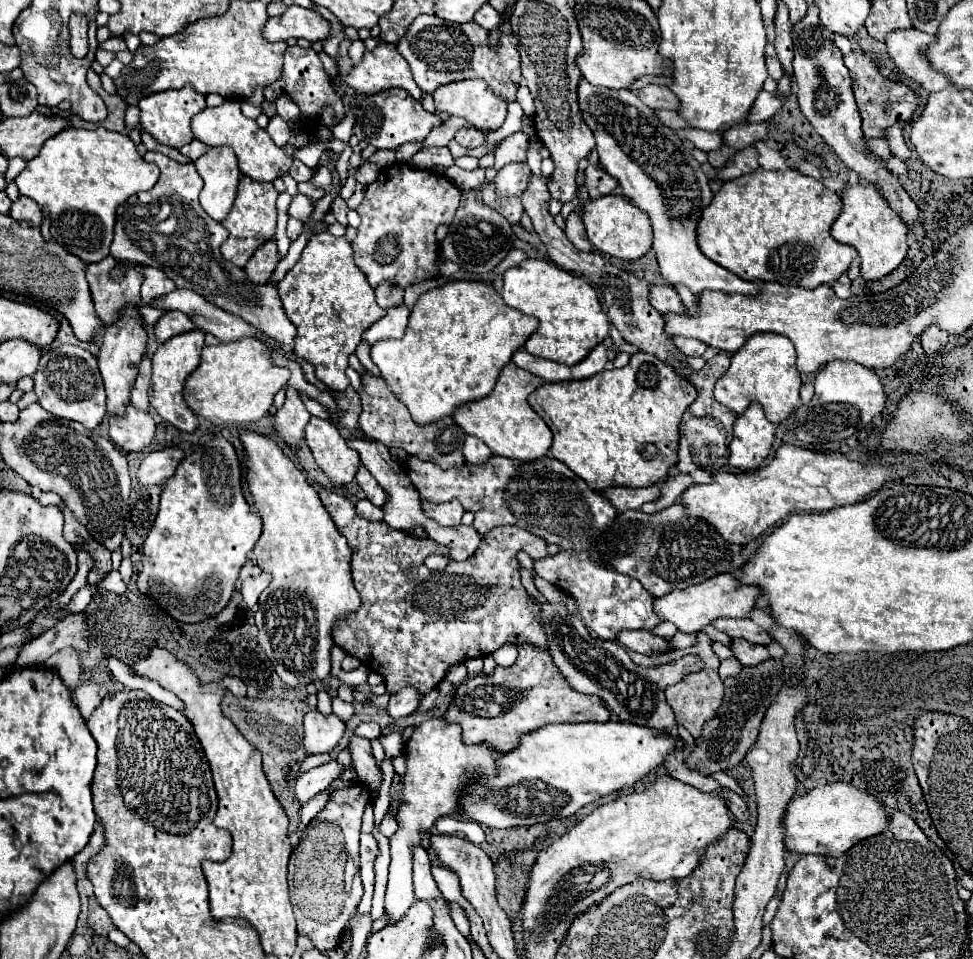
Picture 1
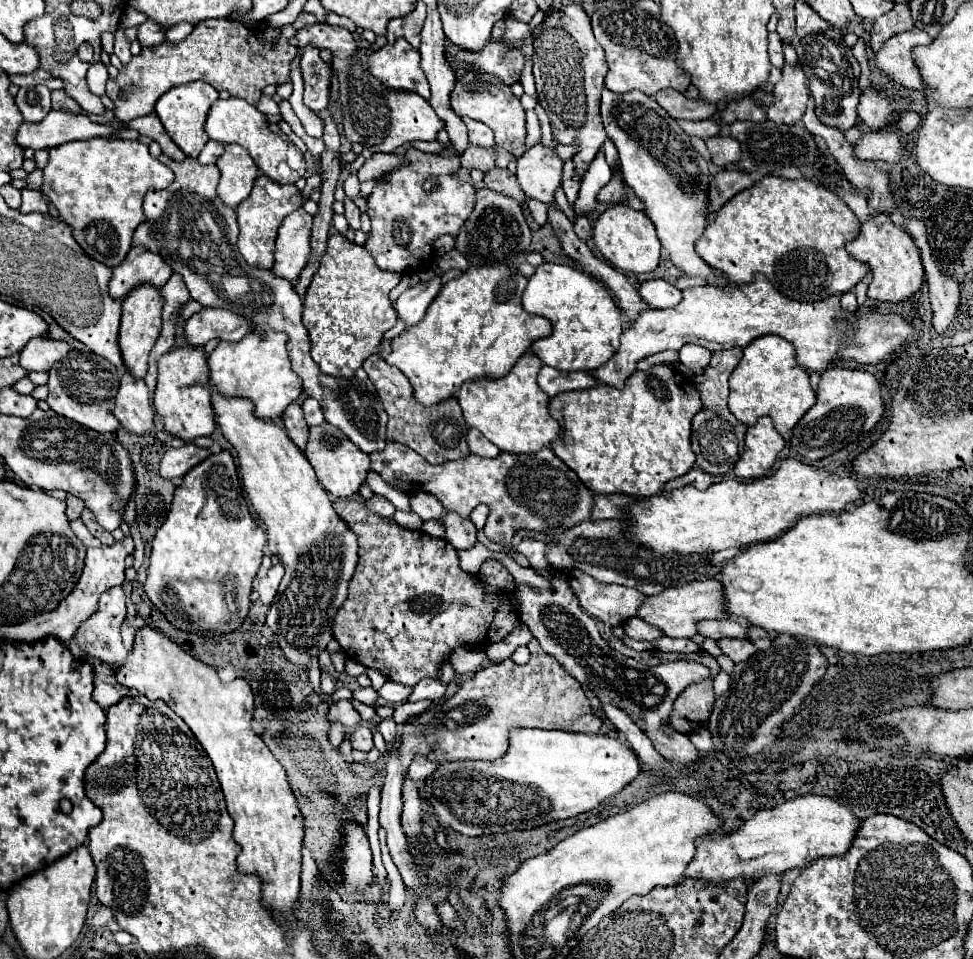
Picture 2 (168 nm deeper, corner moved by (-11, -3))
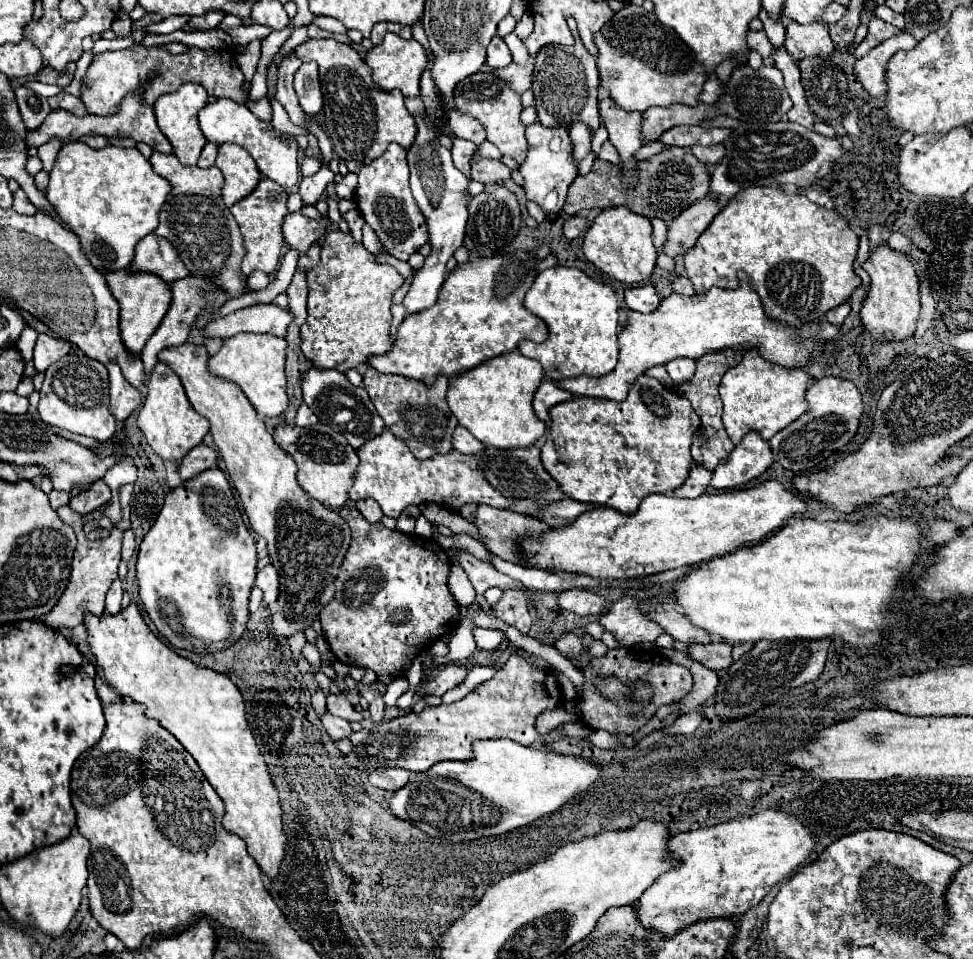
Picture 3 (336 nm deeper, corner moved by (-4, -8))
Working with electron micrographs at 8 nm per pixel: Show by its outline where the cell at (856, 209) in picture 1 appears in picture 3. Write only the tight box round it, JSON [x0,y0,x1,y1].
[861,244,921,342]

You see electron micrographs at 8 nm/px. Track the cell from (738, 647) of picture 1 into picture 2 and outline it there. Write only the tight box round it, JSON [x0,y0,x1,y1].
[718,639,758,663]

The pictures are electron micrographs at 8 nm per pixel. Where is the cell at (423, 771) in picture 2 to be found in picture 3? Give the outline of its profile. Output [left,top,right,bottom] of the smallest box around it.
[369,767,409,792]

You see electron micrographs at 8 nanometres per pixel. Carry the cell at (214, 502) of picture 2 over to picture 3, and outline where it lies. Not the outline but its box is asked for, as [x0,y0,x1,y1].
[137,468,255,654]

